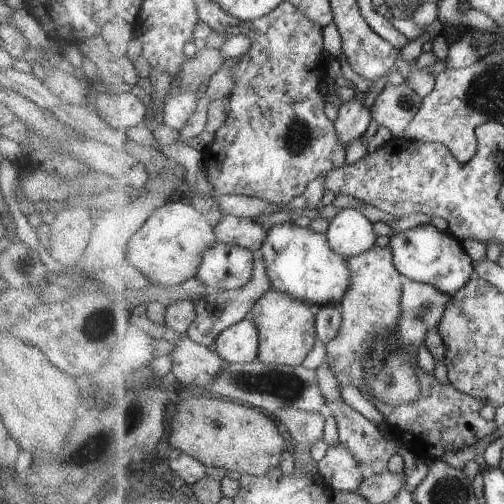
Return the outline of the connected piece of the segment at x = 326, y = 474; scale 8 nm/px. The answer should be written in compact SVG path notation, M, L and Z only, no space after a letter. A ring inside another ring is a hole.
M344 444L328 448L327 455L318 462L319 472L326 484L336 491L358 493L364 482L361 462Z

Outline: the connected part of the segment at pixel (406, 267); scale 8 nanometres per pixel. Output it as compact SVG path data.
M431 224L400 231L391 237L394 264L408 279L434 285L452 296L460 292L477 275L475 260L452 232L443 232Z

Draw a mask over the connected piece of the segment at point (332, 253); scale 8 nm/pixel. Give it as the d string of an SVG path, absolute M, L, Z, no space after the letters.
M286 215L279 218L279 223L268 229L267 239L261 248L273 288L298 297L300 300L316 303L318 306L341 303L345 294L353 287L353 272L348 260L333 249L328 235L316 232L311 226L306 228L297 226L295 223L292 224L292 221L293 219Z

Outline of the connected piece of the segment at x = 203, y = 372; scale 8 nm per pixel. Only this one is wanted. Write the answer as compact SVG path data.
M188 336L177 342L177 351L171 356L171 370L177 378L178 384L194 384L194 386L207 386L215 381L215 376L228 363L217 351L208 350Z

